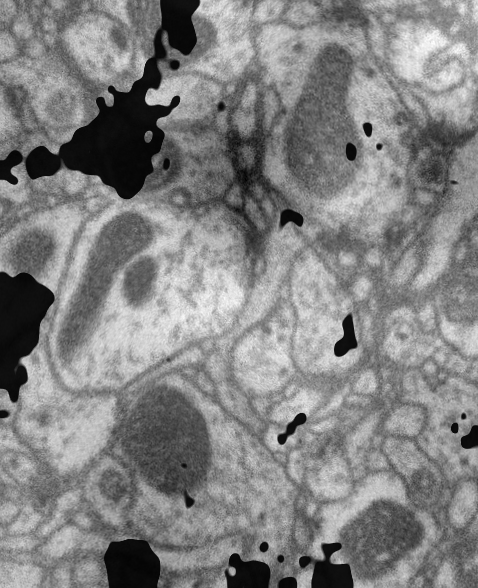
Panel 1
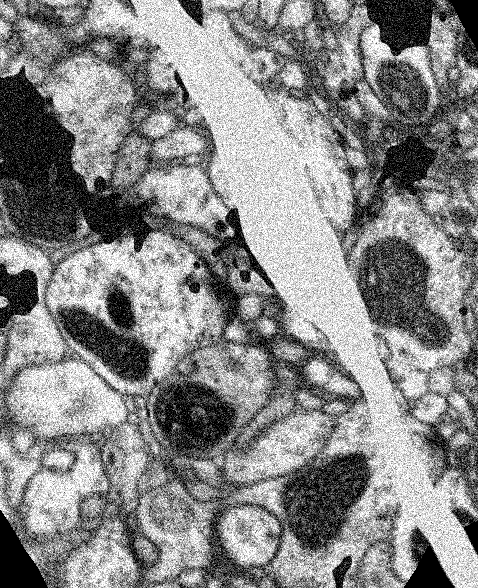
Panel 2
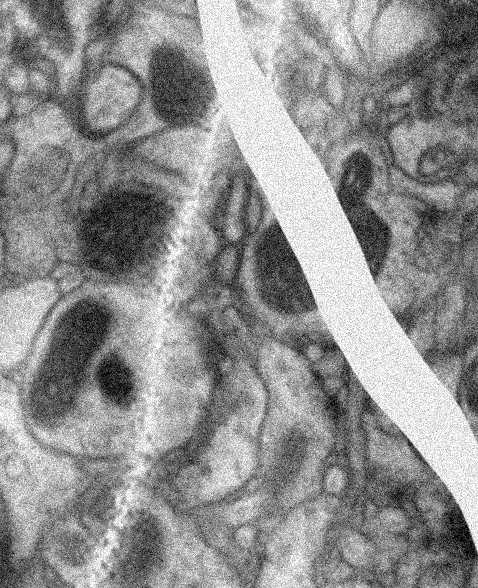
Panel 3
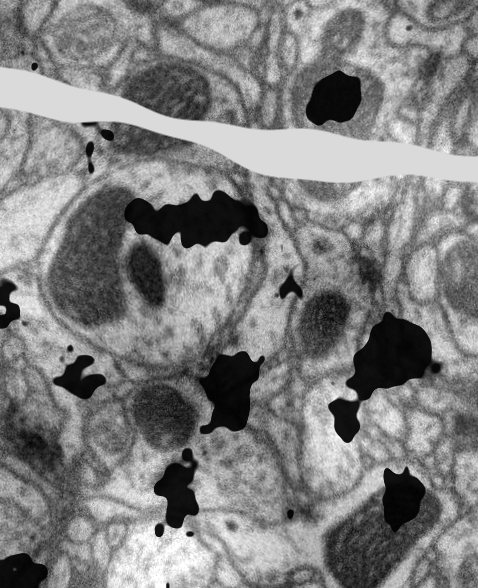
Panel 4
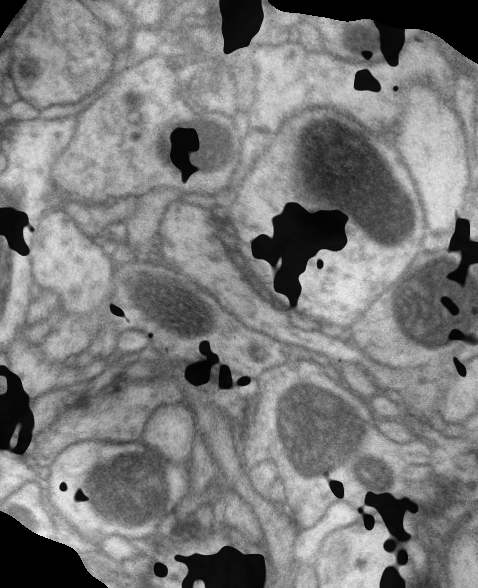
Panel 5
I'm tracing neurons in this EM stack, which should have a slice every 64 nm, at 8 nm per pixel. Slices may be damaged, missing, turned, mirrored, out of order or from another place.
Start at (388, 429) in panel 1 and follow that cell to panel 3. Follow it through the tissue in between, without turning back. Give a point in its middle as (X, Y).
(391, 521)

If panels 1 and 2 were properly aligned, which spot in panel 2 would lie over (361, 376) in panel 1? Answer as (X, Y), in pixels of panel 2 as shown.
(294, 86)

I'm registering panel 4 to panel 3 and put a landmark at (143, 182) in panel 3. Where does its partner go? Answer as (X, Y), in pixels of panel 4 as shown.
(187, 59)

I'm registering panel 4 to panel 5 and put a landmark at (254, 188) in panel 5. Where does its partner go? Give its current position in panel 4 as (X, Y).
(167, 356)

